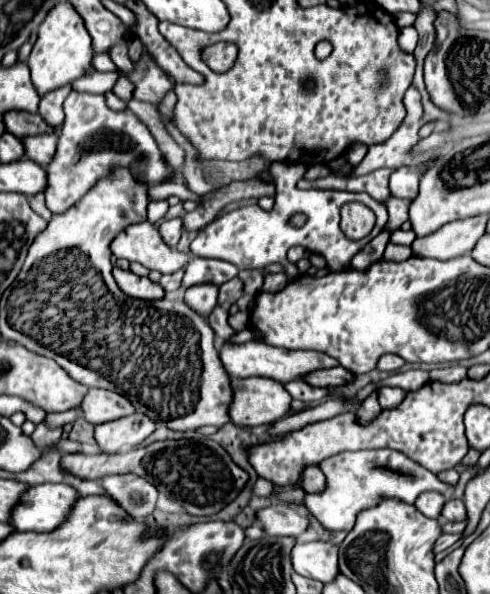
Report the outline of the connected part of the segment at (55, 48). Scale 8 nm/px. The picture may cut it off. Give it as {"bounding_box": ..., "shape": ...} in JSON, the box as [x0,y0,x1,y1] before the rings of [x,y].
{"bounding_box":[27,2,93,96],"shape":[[[67,2],[55,6],[47,14],[45,22],[39,26],[39,38],[33,44],[33,50],[27,60],[31,70],[31,82],[37,94],[43,96],[51,90],[57,90],[81,78],[89,70],[91,58],[93,58],[93,48],[91,48],[89,32],[85,30],[85,24],[81,22],[81,18],[77,18],[77,12],[73,10],[73,6],[69,6]]]}

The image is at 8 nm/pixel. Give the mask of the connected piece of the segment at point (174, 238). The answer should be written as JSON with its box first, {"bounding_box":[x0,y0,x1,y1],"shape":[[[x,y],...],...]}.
{"bounding_box":[159,218,183,248],"shape":[[[171,218],[171,220],[163,220],[161,226],[159,226],[159,234],[163,238],[163,242],[169,246],[169,248],[175,248],[181,234],[183,234],[183,224],[181,224],[181,218]]]}

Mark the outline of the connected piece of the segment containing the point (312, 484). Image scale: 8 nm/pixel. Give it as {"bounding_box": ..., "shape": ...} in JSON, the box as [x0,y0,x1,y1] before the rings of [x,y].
{"bounding_box":[299,464,325,492],"shape":[[[311,464],[311,466],[305,466],[303,472],[301,472],[301,478],[299,478],[299,484],[305,492],[321,492],[323,490],[323,484],[325,484],[325,476],[321,474],[319,466]]]}

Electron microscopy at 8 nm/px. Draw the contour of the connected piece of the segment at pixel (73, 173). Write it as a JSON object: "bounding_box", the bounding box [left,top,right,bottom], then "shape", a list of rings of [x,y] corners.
{"bounding_box":[43,92,173,214],"shape":[[[71,92],[65,100],[65,122],[59,132],[57,154],[45,166],[47,186],[43,194],[47,208],[53,214],[69,210],[97,184],[97,180],[109,176],[117,166],[125,166],[131,170],[133,178],[147,186],[173,178],[173,170],[167,166],[153,134],[129,108],[113,112],[107,108],[105,96],[101,94]]]}

